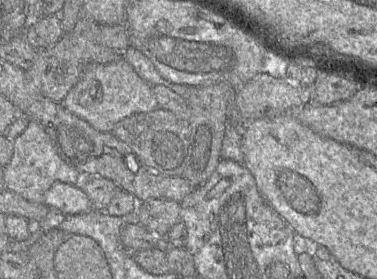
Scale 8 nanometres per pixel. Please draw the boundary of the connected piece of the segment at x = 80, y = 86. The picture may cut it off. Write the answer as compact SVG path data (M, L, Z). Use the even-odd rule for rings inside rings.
M124 57L107 64L89 65L62 100L62 104L67 110L102 132L111 132L115 124L127 116L159 108L152 86L135 72Z

